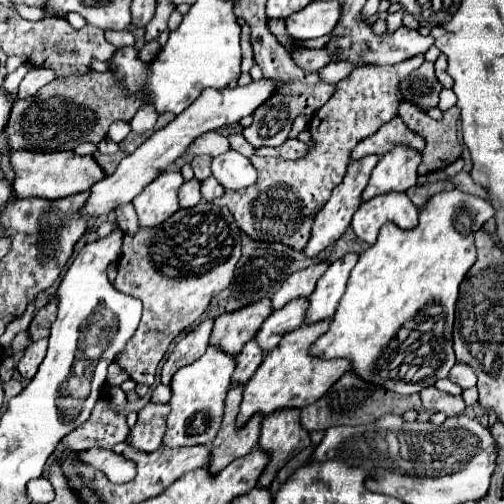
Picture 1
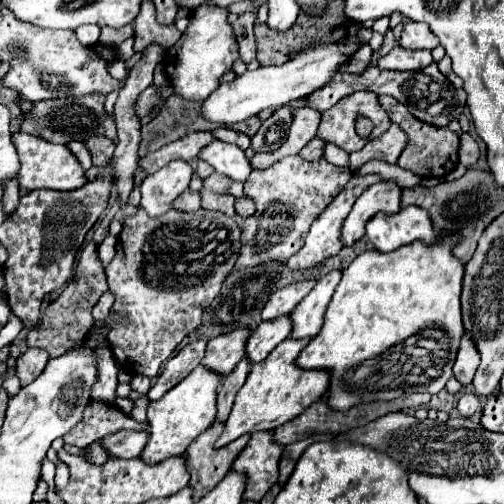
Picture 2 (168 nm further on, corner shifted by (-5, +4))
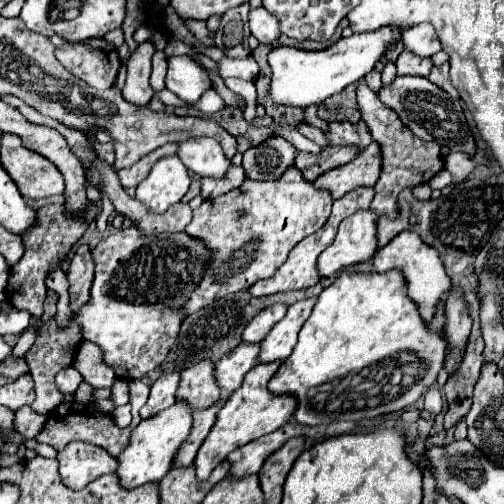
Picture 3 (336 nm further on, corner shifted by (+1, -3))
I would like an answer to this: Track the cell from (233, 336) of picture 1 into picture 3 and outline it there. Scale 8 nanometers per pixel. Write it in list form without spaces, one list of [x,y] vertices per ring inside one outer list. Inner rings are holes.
[[[200,361],[194,367],[182,371],[176,401],[188,403],[192,411],[202,411],[220,401],[222,391],[212,383],[212,361]]]

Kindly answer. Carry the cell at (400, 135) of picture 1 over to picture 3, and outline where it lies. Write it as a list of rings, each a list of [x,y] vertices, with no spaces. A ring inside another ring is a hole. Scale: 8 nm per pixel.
[[[372,143],[364,151],[360,151],[354,161],[322,173],[314,181],[314,187],[330,191],[332,199],[340,199],[348,191],[354,191],[358,187],[374,187],[378,175],[380,175],[380,151],[376,151],[376,143]]]

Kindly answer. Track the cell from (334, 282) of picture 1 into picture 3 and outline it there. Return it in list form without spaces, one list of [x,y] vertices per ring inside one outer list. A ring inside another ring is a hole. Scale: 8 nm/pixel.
[[[316,297],[298,301],[288,307],[288,313],[282,321],[278,321],[272,331],[260,341],[260,355],[258,363],[272,363],[272,361],[284,361],[292,347],[296,345],[296,335],[304,321],[310,317],[310,311],[316,303]]]

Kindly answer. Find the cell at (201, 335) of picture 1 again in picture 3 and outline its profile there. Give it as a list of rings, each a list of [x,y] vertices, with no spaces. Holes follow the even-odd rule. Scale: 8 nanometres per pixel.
[[[174,371],[174,373],[162,373],[158,377],[158,381],[150,387],[150,397],[146,401],[146,405],[140,409],[140,417],[142,419],[148,419],[148,417],[154,417],[156,413],[168,409],[176,399],[174,399],[174,393],[176,393],[176,383],[180,381],[180,373]]]

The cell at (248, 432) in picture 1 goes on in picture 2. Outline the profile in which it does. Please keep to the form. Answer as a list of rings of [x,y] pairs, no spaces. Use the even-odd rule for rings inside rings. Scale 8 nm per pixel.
[[[216,422],[186,450],[194,498],[202,498],[204,494],[208,494],[226,476],[226,472],[232,468],[232,462],[238,458],[238,454],[250,440],[250,434],[244,434],[228,446],[214,448],[214,442],[220,438],[222,432],[224,422]]]

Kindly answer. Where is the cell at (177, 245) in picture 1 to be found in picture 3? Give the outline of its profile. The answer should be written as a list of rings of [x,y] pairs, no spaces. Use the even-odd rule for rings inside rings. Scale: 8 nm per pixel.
[[[134,225],[128,229],[118,229],[94,247],[92,257],[96,263],[96,275],[90,287],[90,299],[76,311],[74,319],[80,325],[82,337],[96,343],[104,351],[104,361],[116,371],[116,377],[142,379],[148,371],[156,369],[166,359],[172,343],[176,343],[176,335],[182,323],[180,307],[184,305],[184,299],[188,299],[188,295],[196,289],[196,283],[200,283],[208,255],[210,251],[204,249],[204,243],[198,243],[184,231],[144,237]]]

